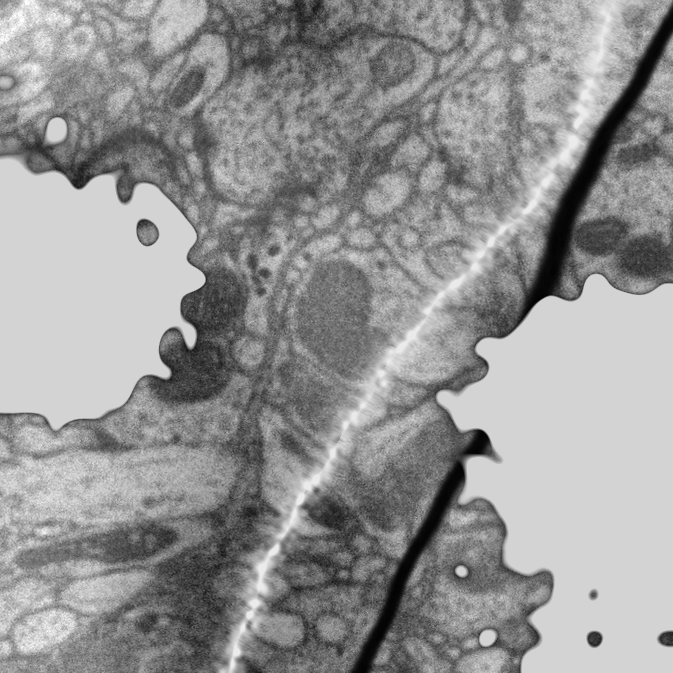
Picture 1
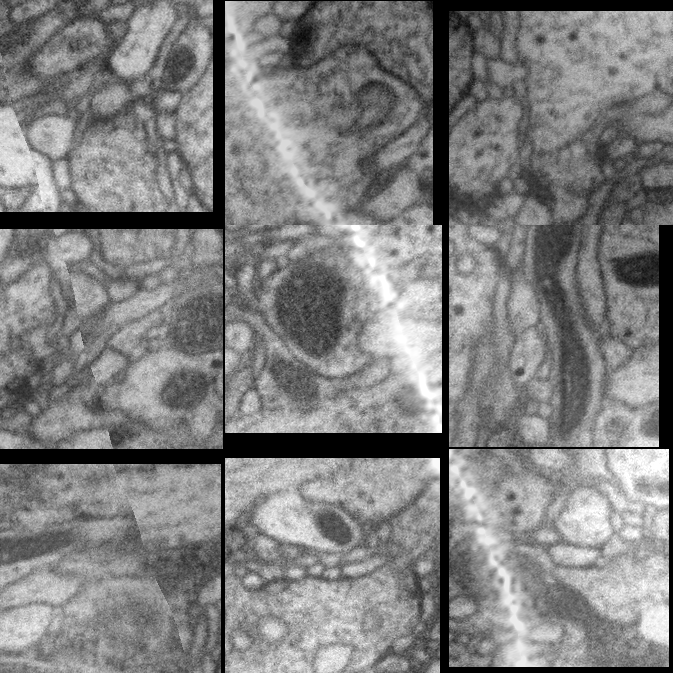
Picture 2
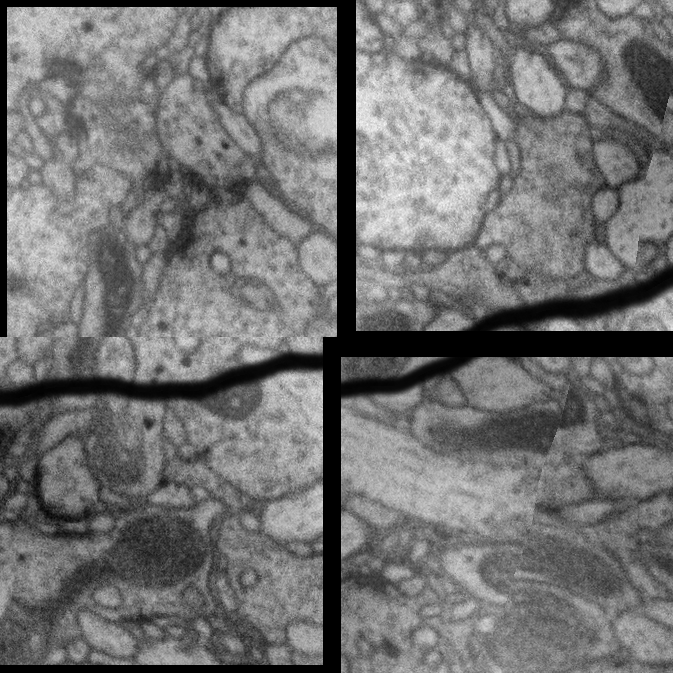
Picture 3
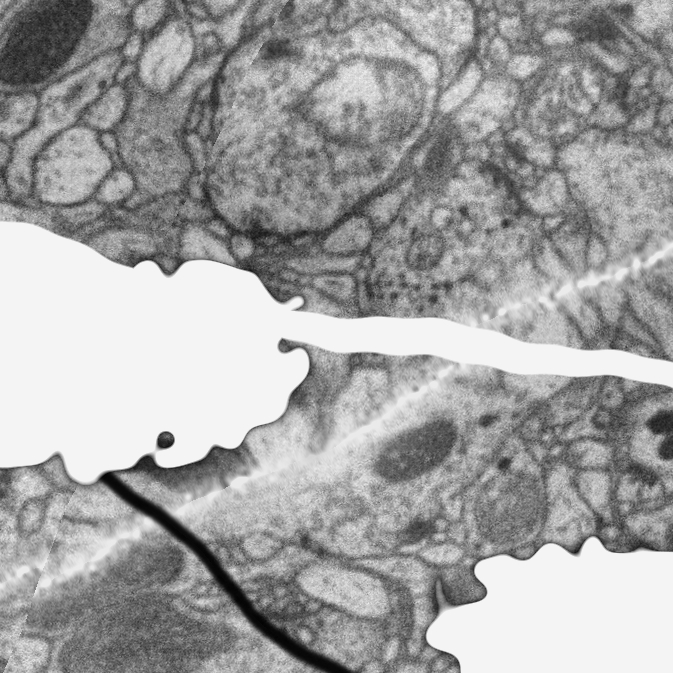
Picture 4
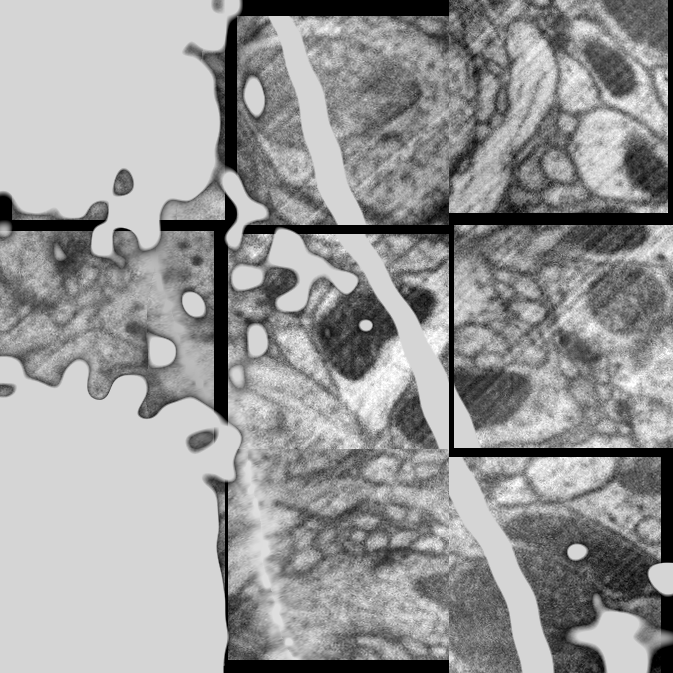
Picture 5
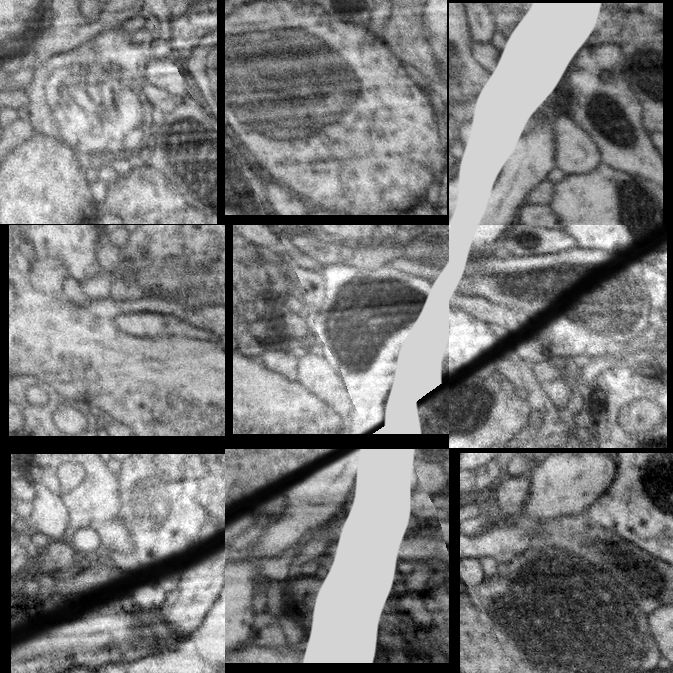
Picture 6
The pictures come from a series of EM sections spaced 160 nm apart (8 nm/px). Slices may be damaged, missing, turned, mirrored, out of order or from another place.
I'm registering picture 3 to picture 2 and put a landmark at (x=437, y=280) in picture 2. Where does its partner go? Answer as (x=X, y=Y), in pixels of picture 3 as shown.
(x=241, y=307)

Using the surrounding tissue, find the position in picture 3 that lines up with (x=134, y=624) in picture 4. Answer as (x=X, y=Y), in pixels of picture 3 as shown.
(x=536, y=602)

